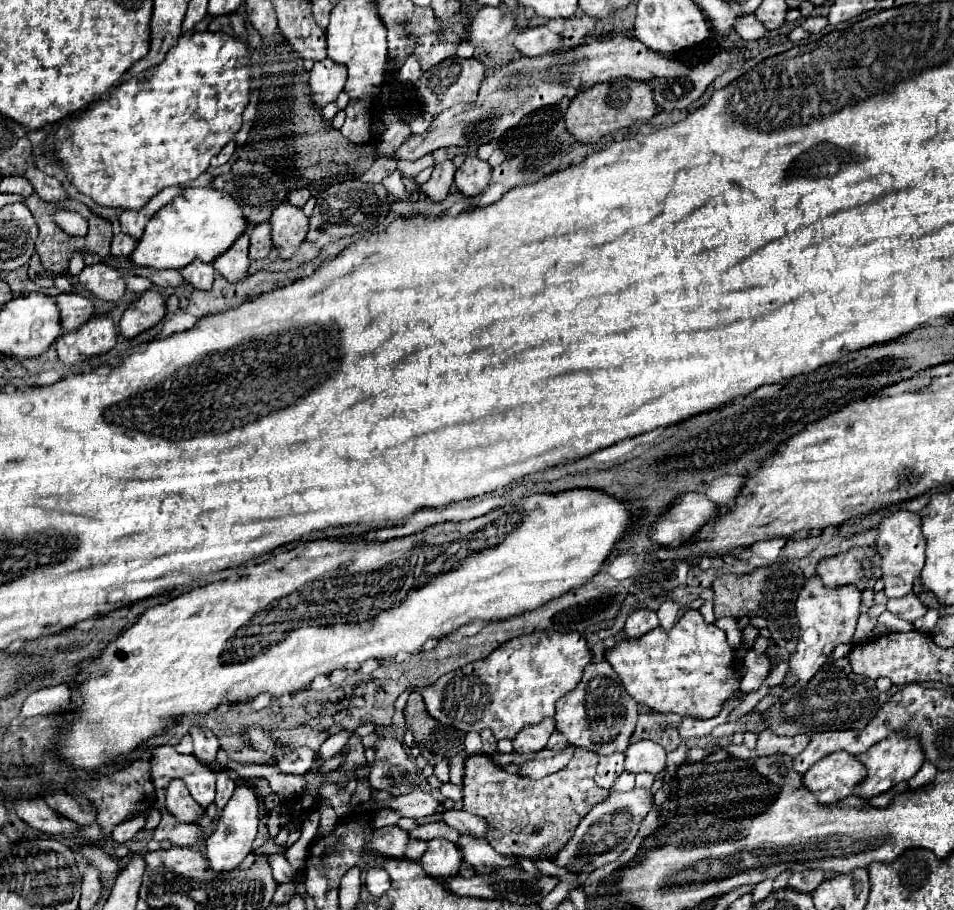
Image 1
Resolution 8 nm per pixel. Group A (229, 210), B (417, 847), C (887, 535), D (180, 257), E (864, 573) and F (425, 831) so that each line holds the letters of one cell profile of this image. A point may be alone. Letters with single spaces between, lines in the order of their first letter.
A D
B
C
E
F

